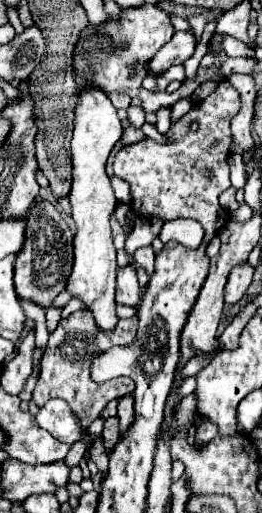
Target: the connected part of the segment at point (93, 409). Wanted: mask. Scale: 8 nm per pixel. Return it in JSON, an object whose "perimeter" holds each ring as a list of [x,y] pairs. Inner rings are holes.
{"perimeter":[[[84,309],[72,313],[68,319],[60,321],[56,331],[50,333],[48,347],[42,355],[40,377],[34,387],[32,401],[38,407],[42,407],[42,399],[52,399],[52,397],[64,399],[70,405],[70,409],[78,415],[78,419],[82,423],[82,431],[84,431],[84,441],[88,441],[88,437],[90,437],[88,427],[92,425],[94,419],[102,417],[106,405],[112,399],[134,391],[134,381],[130,377],[116,377],[106,383],[96,383],[94,379],[90,379],[90,359],[94,359],[94,349],[128,345],[134,339],[136,329],[138,329],[138,317],[128,317],[128,319],[118,319],[114,331],[98,331],[94,317],[90,315],[90,311],[84,311]]]}

